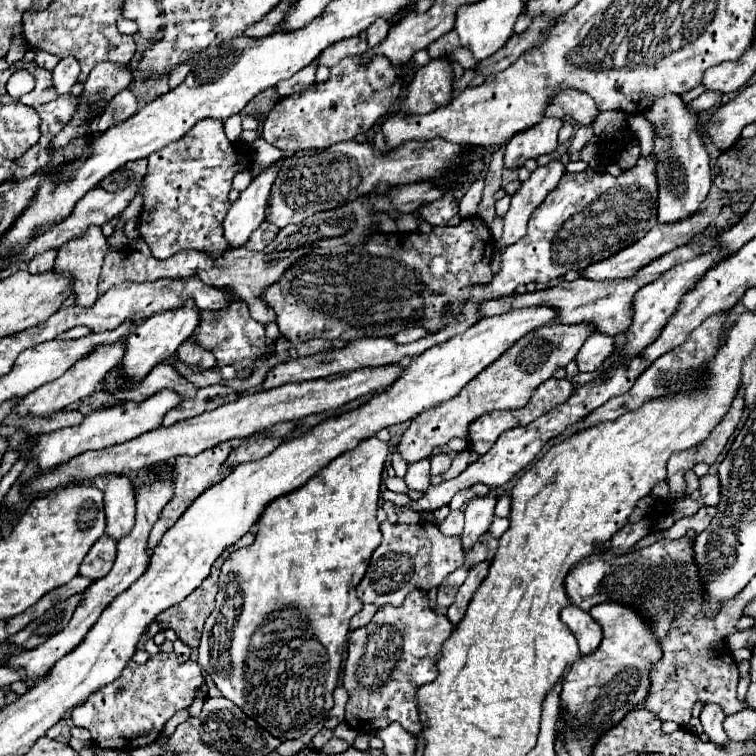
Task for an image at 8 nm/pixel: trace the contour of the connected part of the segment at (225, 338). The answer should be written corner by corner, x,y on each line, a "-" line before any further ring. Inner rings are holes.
240,300
232,302
230,306
218,310
218,312
206,312
202,310
202,320
194,332
194,338
198,340
198,344
210,352
214,352
218,366
222,368
226,364
234,366
236,370
242,370
246,366
252,366
256,360
260,360
266,354
266,334
264,334
264,326
258,324
250,312
248,306

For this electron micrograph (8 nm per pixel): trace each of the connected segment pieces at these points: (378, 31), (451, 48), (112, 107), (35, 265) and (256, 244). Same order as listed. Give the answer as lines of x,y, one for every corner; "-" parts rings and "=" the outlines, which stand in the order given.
376,20
376,22
368,28
368,46
370,46
370,48
378,46
378,44
386,38
388,30
390,30
390,22
388,22
388,20
=
452,30
446,36
442,36
442,40
436,40
430,44
428,48
430,58
448,58
448,60
456,60
462,64
464,70
474,70
474,58
472,52
468,52
466,48
462,48
458,34
=
122,90
122,92
118,92
118,96
114,96
106,104
104,112
94,120
94,130
96,132
106,132
106,128
110,128
110,126
114,126
118,122
124,122
130,116
134,116
136,110
138,110
136,96
130,90
=
48,250
48,252
44,252
44,254
38,256
38,258
34,258
34,260
28,264
28,272
40,274
40,272
52,270
54,260
56,260
56,250
=
262,222
260,224
260,228
250,236
250,240
246,242
246,248
248,250
262,250
262,248
266,248
272,240
274,240
274,236
280,232
280,228
278,226
274,226
274,224
270,224
270,222

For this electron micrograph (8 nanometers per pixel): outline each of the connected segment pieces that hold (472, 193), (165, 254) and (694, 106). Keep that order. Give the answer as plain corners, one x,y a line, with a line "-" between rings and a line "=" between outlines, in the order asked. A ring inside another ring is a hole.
479,176
469,186
459,202
459,215
462,219
471,218
477,214
477,207
482,199
484,179
=
218,120
198,122
186,136
182,136
182,140
168,144
148,158
148,174
140,190
140,194
144,194
144,210
140,214
138,230
142,240
150,246
154,258
170,258
180,250
198,250
218,258
228,250
220,226
226,216
226,192
232,188
236,170
242,170
242,162
250,162
248,154
236,152
236,144
228,142
222,122
=
704,92
702,96
698,96
696,100
692,100
690,104
688,104
688,110
690,112
704,112
704,110
710,110
710,108
714,108
718,102
720,102
720,98
722,98
722,94
716,94
716,92

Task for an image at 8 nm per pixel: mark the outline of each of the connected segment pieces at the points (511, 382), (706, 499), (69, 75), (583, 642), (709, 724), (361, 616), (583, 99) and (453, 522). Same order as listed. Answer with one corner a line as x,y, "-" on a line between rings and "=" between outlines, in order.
550,324
528,332
514,342
506,354
484,368
474,380
470,380
454,398
444,404
424,410
412,420
402,442
396,446
408,464
428,458
434,448
446,444
450,438
468,438
468,426
486,412
492,410
516,410
524,408
538,384
546,382
558,366
566,366
574,360
586,338
594,332
594,324
=
704,476
700,478
700,496
702,496
702,502
706,506
716,506
718,500
720,500
720,480
718,476
=
64,58
58,62
58,66
52,70
54,76
54,88
58,94
68,94
70,88
78,82
80,74
80,64
76,58
=
566,606
560,612
560,620
576,636
582,656
592,654
600,646
600,642
602,642
602,628
598,626
598,622
588,612
580,610
578,606
=
706,704
700,712
700,722
704,726
704,732
710,736
710,742
714,744
726,744
728,736
722,728
726,714
722,712
722,708
718,704
=
364,604
364,608
352,618
352,622
350,622
350,630
356,630
356,628
362,628
362,626
366,626
370,620
372,620
372,616
378,612
378,608
374,606
374,604
=
562,90
562,92
558,92
554,96
554,104
562,106
564,112
580,126
590,126
596,120
598,112
600,112
596,108
596,102
590,96
578,92
578,90
=
462,510
450,512
448,518
438,528
446,536
460,536
462,534
462,528
464,528
464,512

